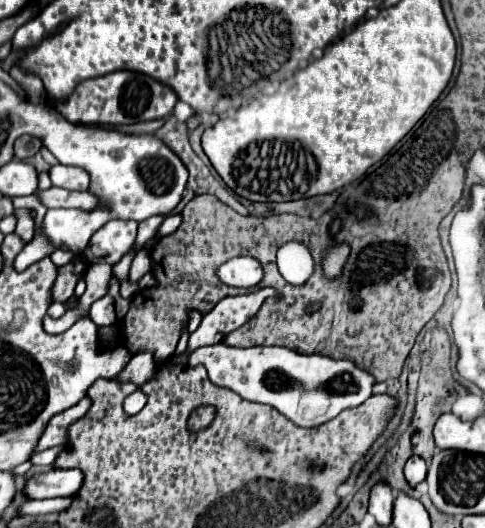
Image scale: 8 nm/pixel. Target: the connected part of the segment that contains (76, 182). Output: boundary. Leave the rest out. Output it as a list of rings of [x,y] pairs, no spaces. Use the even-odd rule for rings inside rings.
[[[57,164],[49,172],[53,186],[65,188],[65,190],[87,190],[89,188],[89,174],[81,168],[73,166],[63,166]]]

